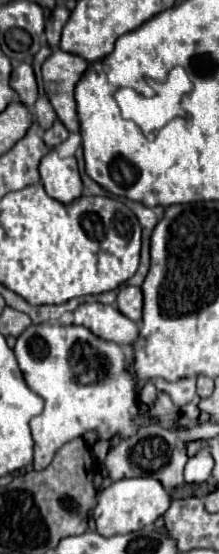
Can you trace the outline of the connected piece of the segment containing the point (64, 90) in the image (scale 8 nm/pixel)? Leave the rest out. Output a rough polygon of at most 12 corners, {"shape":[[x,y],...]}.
{"shape":[[54,49],[44,91],[68,131],[80,131],[74,89],[88,61]]}

